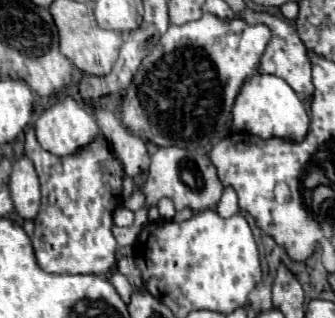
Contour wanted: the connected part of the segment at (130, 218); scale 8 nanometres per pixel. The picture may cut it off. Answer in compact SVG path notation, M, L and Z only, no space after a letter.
M118 206L118 208L116 208L116 212L114 212L114 224L116 224L116 226L130 228L130 226L134 224L134 214L132 214L130 210L126 210L126 208Z

